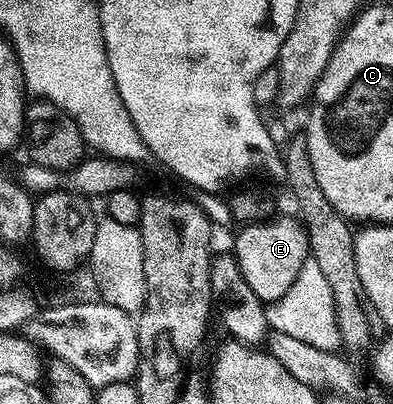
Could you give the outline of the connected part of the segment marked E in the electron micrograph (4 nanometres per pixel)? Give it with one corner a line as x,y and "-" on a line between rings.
278,214
271,219
260,220
257,224
247,224
237,229
239,232
234,240
232,254
238,259
244,282
248,282
252,294
256,294
256,298
263,302
278,300
288,293
288,288
292,286
310,256
309,238
302,221
291,216

